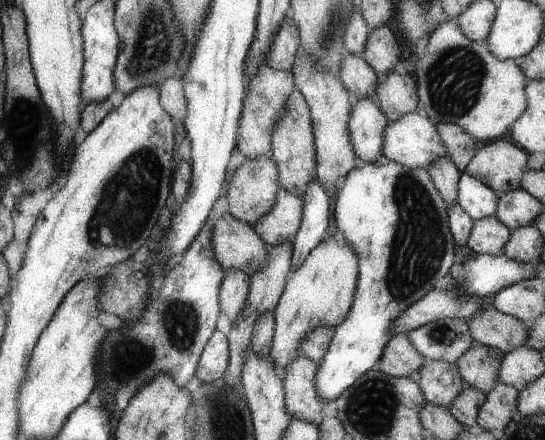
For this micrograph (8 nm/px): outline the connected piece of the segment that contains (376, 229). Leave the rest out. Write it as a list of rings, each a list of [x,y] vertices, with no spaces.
[[[357,158],[356,168],[341,182],[333,211],[339,235],[353,246],[353,250],[357,250],[360,266],[351,312],[344,322],[335,326],[331,346],[323,360],[317,362],[315,390],[325,403],[336,401],[357,378],[364,377],[381,361],[385,344],[392,336],[389,330],[393,320],[411,304],[421,300],[429,290],[440,287],[454,266],[455,258],[455,240],[447,224],[447,203],[437,191],[428,170],[412,169],[389,160],[366,163]]]

